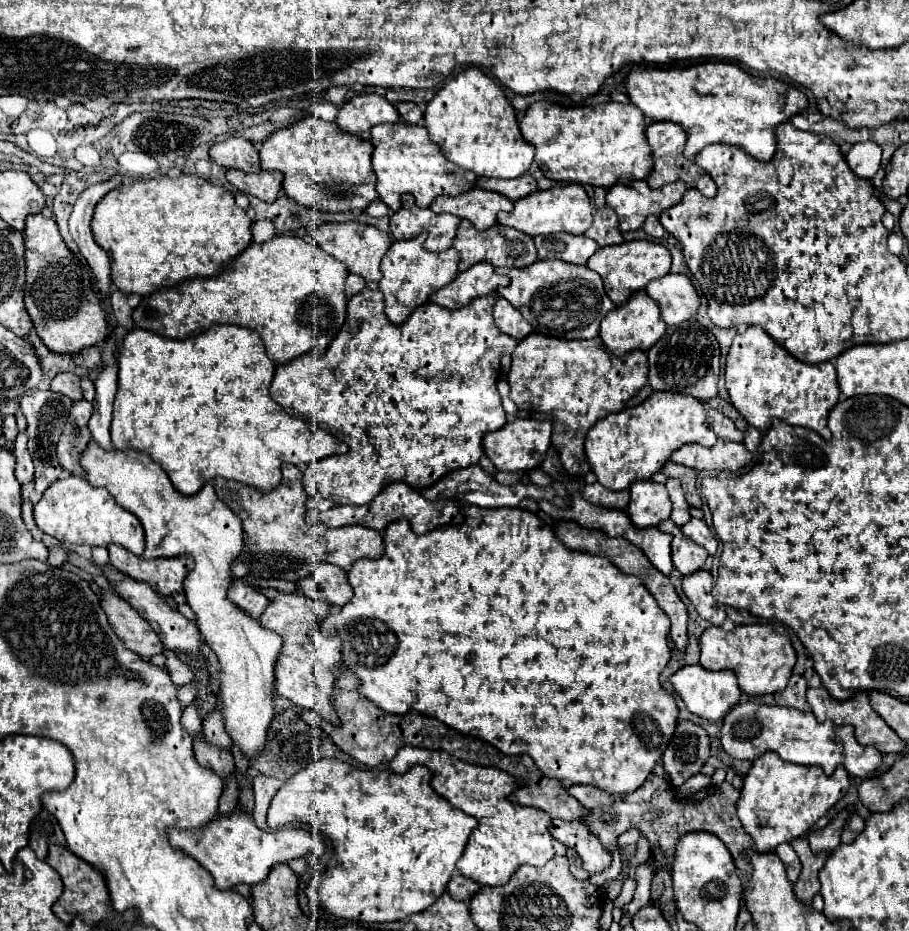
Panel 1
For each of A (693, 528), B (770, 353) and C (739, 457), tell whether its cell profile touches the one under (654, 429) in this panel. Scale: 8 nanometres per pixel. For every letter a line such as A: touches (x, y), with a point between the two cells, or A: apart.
A: apart
B: apart
C: touches (695, 443)

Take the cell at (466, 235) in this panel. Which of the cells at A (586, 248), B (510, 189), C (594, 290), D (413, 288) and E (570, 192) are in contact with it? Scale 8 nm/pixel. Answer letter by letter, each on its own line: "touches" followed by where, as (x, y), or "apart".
A: touches (535, 248)
B: apart
C: touches (517, 267)
D: touches (459, 256)
E: touches (515, 229)

